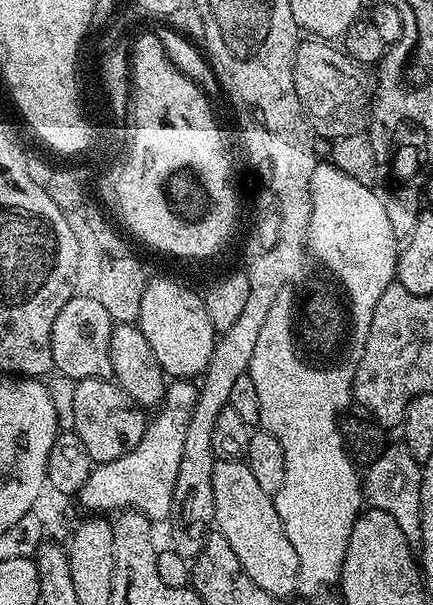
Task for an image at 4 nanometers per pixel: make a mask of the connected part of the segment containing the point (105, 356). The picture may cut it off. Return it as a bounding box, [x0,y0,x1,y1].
[51,294,113,382]

